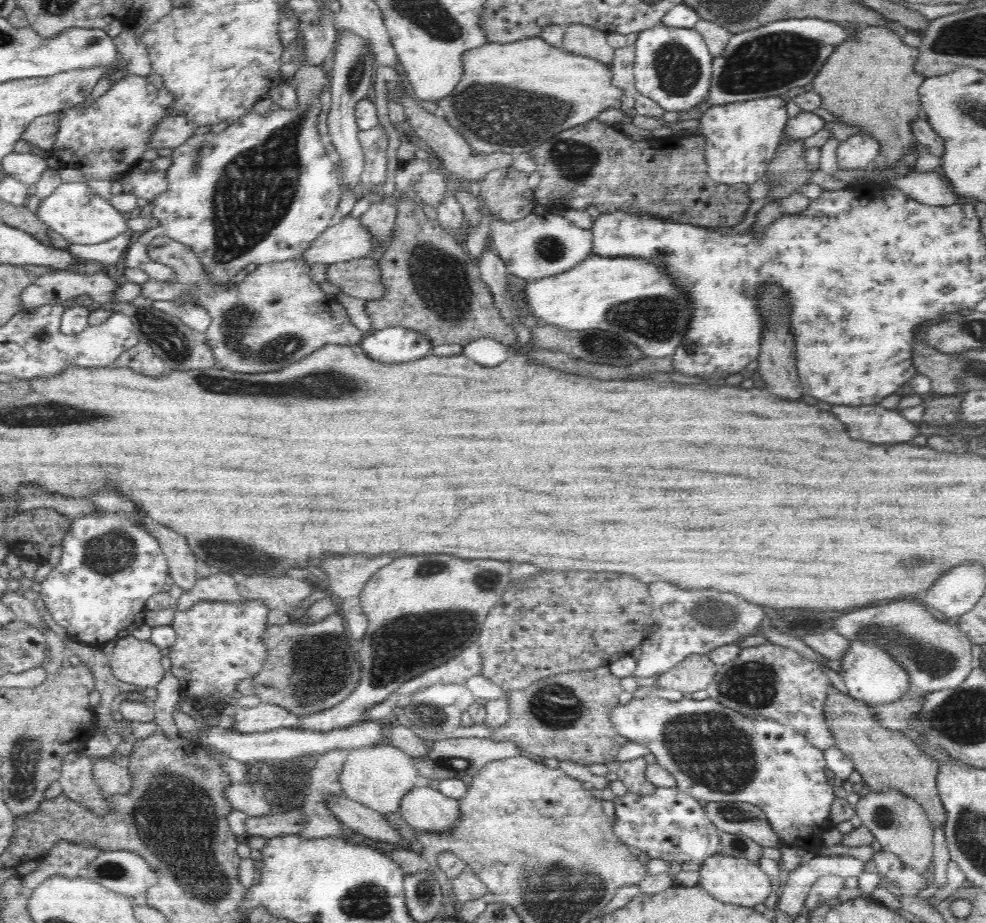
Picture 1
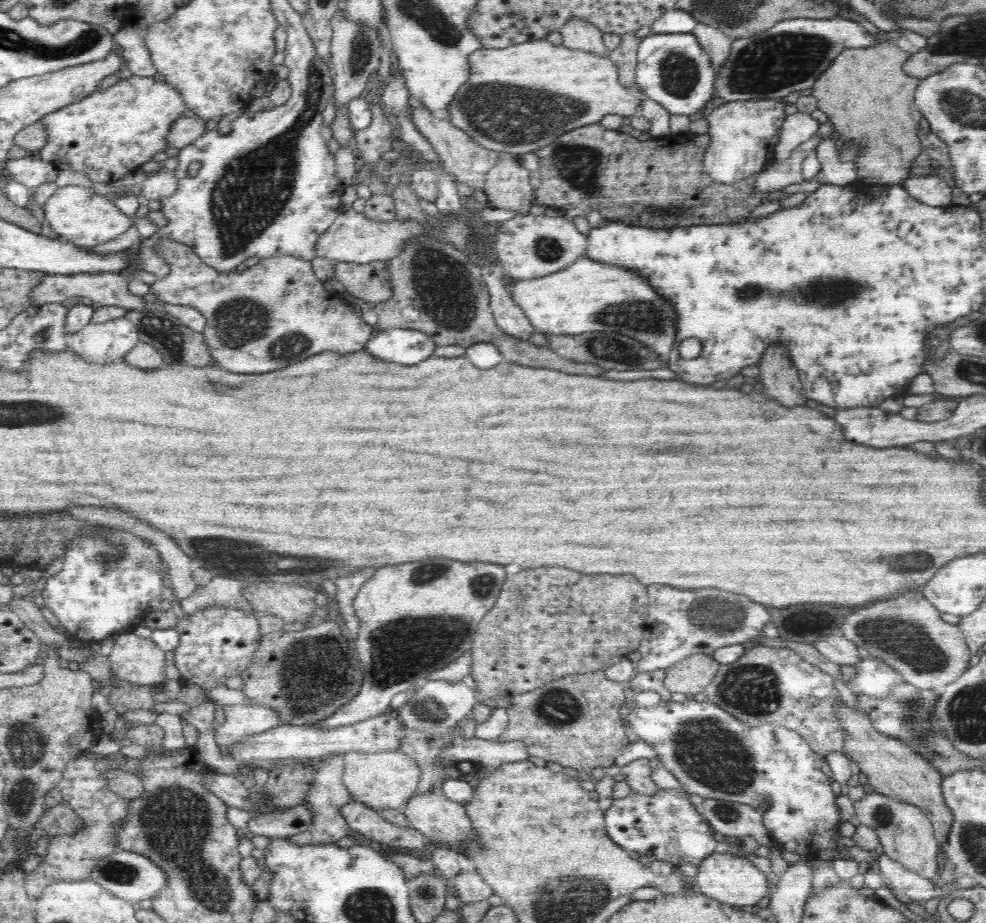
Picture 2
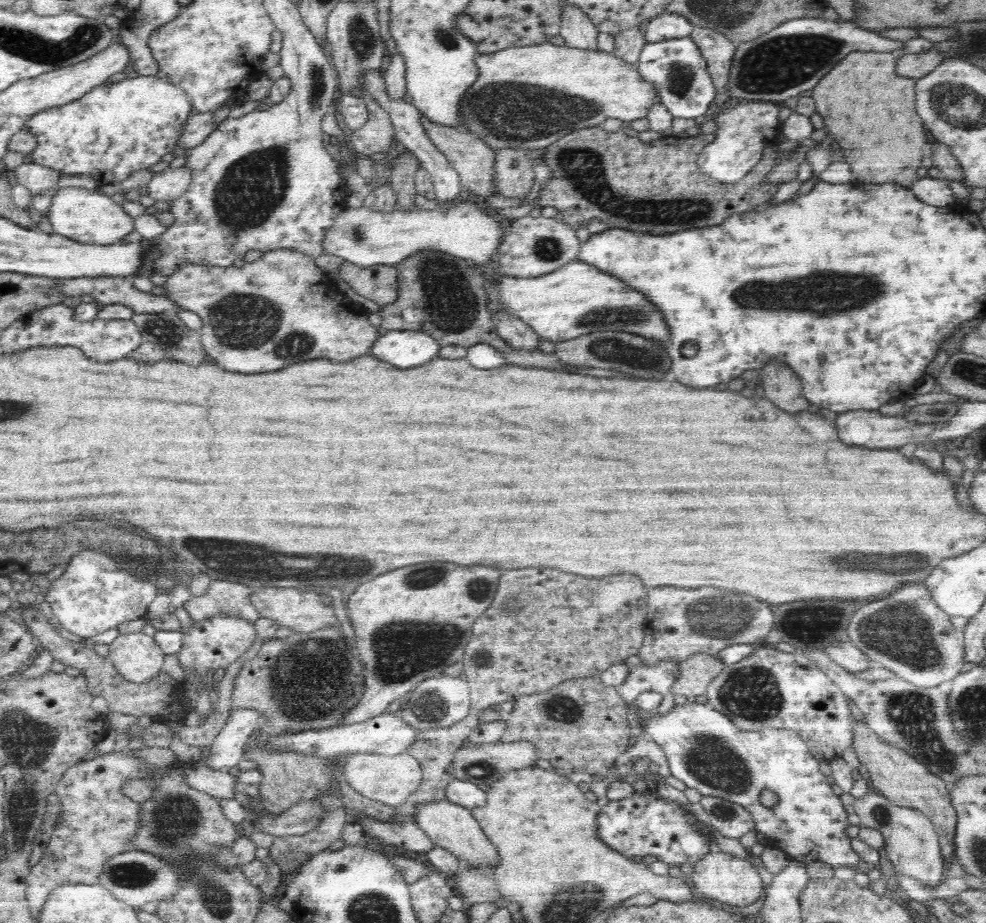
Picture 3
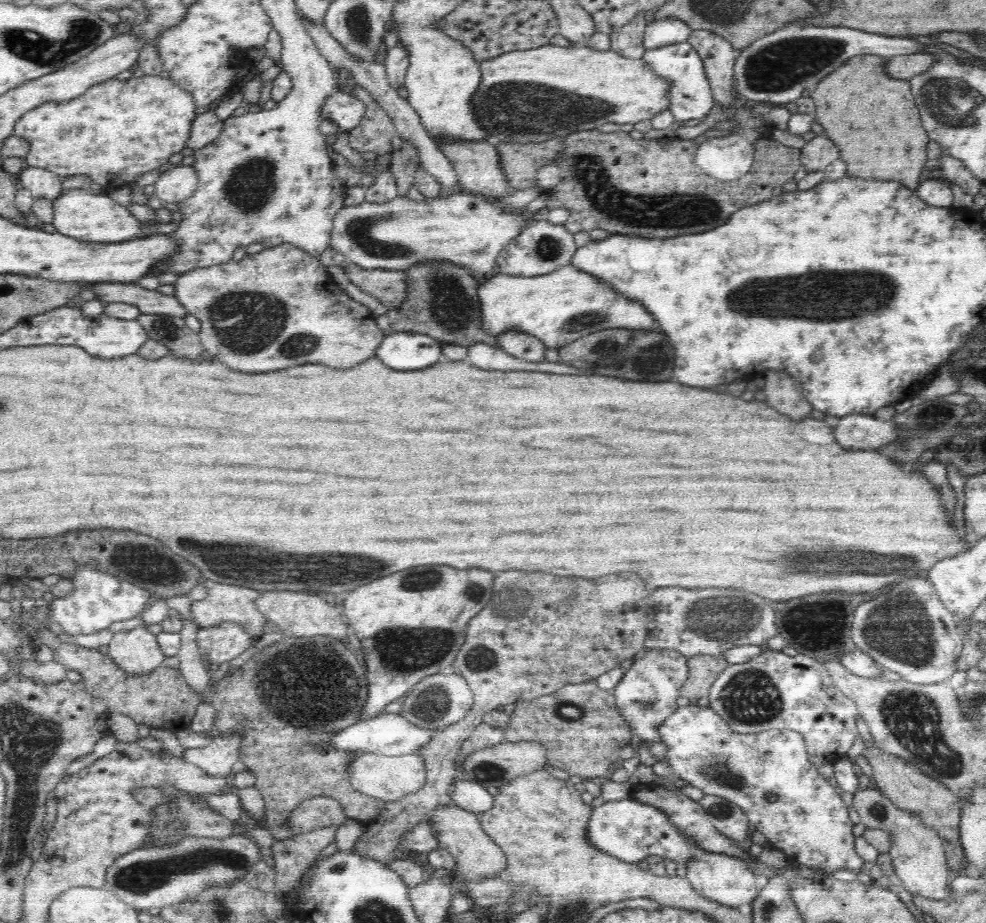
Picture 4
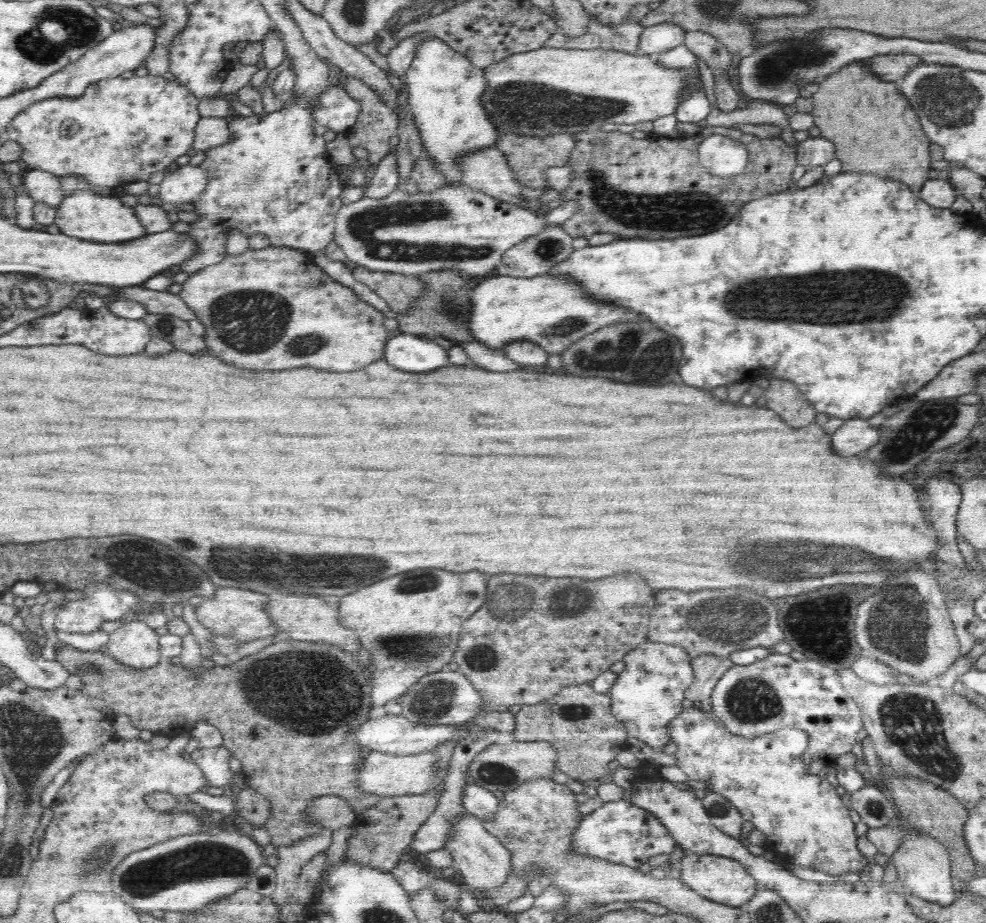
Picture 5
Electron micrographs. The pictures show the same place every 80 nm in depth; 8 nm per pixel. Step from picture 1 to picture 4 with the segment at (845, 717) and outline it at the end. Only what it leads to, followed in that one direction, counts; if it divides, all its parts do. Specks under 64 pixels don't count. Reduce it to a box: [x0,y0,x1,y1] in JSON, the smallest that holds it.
[861,744,968,873]

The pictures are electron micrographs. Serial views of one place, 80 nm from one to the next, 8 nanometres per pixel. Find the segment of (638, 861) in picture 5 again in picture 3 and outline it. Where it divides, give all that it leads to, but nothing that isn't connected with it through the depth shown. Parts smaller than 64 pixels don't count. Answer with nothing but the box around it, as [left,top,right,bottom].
[596,792,720,866]

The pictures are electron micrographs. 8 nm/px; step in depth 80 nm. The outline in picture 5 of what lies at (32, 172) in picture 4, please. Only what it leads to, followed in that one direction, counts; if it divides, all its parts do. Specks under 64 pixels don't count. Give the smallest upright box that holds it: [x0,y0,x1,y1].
[17,169,67,208]

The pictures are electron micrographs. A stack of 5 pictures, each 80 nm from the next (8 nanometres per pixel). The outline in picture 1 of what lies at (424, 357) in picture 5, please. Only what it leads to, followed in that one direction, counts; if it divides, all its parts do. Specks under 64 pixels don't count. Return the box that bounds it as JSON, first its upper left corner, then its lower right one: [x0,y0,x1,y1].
[360,326,431,363]

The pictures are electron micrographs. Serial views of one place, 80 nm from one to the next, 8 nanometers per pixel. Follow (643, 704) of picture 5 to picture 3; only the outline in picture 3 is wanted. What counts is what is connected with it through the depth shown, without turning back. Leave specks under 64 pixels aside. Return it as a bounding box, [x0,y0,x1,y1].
[618,661,680,720]

